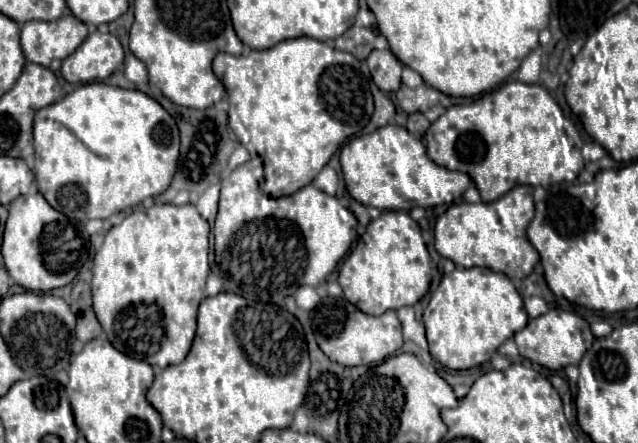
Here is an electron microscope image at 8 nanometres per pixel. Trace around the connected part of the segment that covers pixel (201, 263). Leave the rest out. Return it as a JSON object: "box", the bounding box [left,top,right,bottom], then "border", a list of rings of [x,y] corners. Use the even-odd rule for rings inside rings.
{"box":[68,191,212,367],"border":[[[188,191],[188,205],[174,205],[172,201],[160,203],[155,197],[152,207],[130,208],[122,211],[119,217],[110,215],[108,219],[88,221],[74,221],[68,217],[75,224],[80,236],[89,236],[89,245],[96,244],[100,249],[94,257],[94,277],[90,285],[94,311],[104,333],[118,351],[142,359],[150,365],[168,367],[184,361],[196,333],[198,305],[202,299],[209,297],[211,264],[208,261],[208,251],[212,225],[198,213],[198,207],[196,203],[192,203],[190,195],[192,193]]]}

